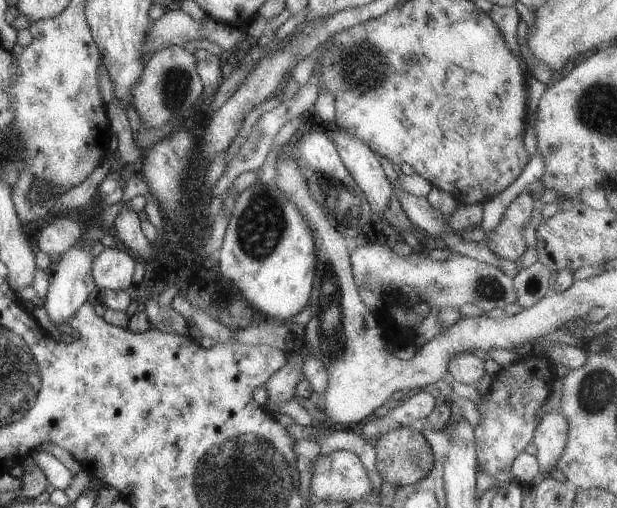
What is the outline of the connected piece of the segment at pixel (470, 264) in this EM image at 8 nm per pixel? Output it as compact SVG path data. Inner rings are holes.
M359 243L351 252L352 274L358 288L365 283L374 294L384 294L386 286L390 286L391 291L409 291L414 287L421 301L429 302L436 308L452 306L460 309L468 303L477 306L484 313L494 308L504 309L508 304L516 302L513 278L486 262L478 262L474 258L457 253L454 253L451 259L442 262L434 261L428 254L416 251L410 256L398 256L392 248L384 247L384 244Z

